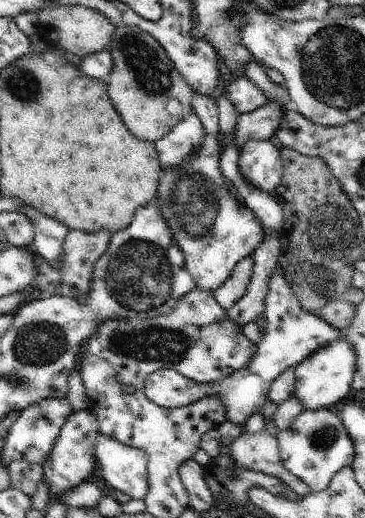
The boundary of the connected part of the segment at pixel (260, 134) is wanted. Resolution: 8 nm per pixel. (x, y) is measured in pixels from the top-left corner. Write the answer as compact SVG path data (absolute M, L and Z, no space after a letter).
M267 101L252 113L240 114L234 126L235 146L240 150L250 141L268 141L279 128L286 109L278 102Z

